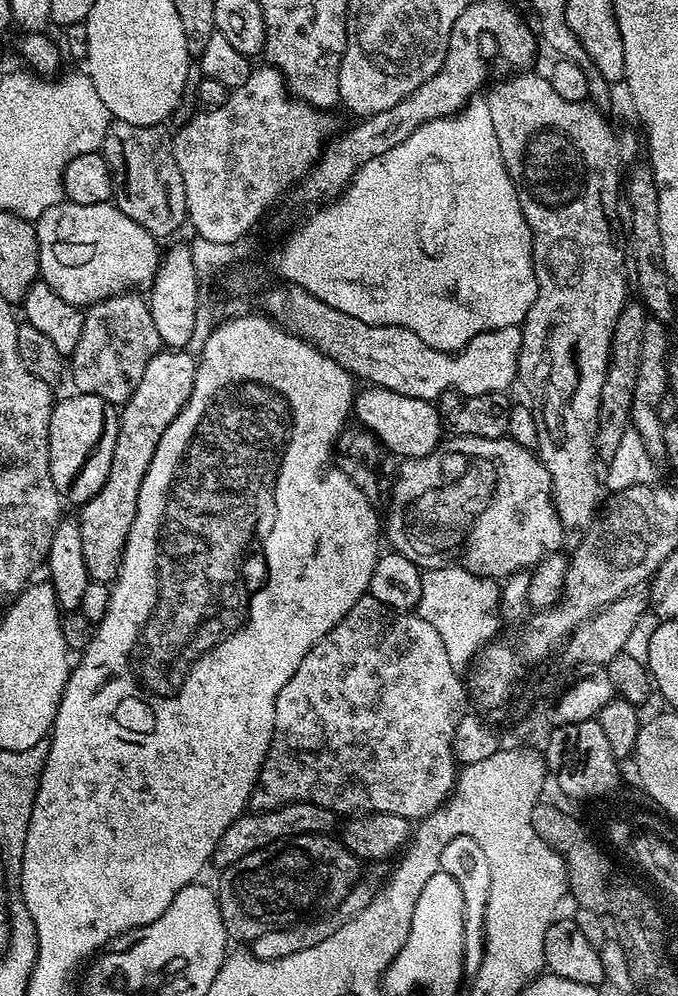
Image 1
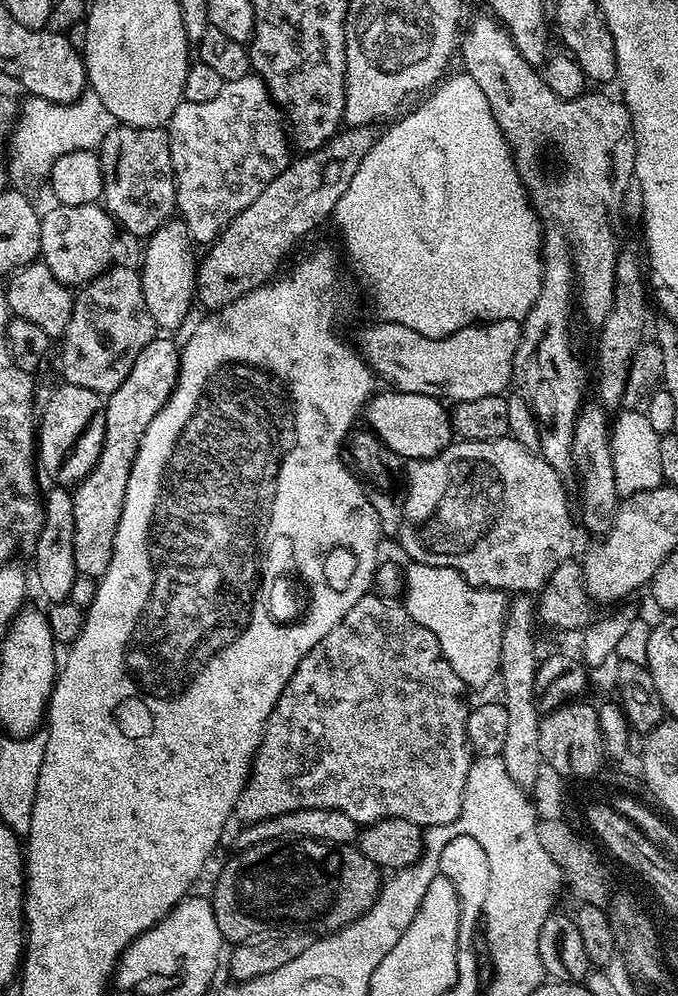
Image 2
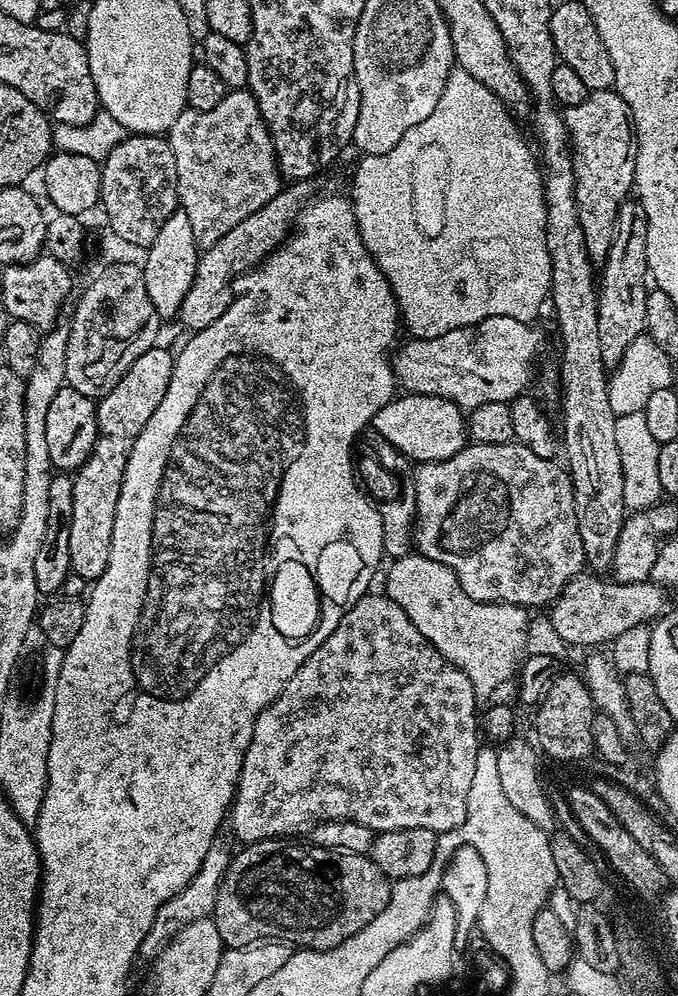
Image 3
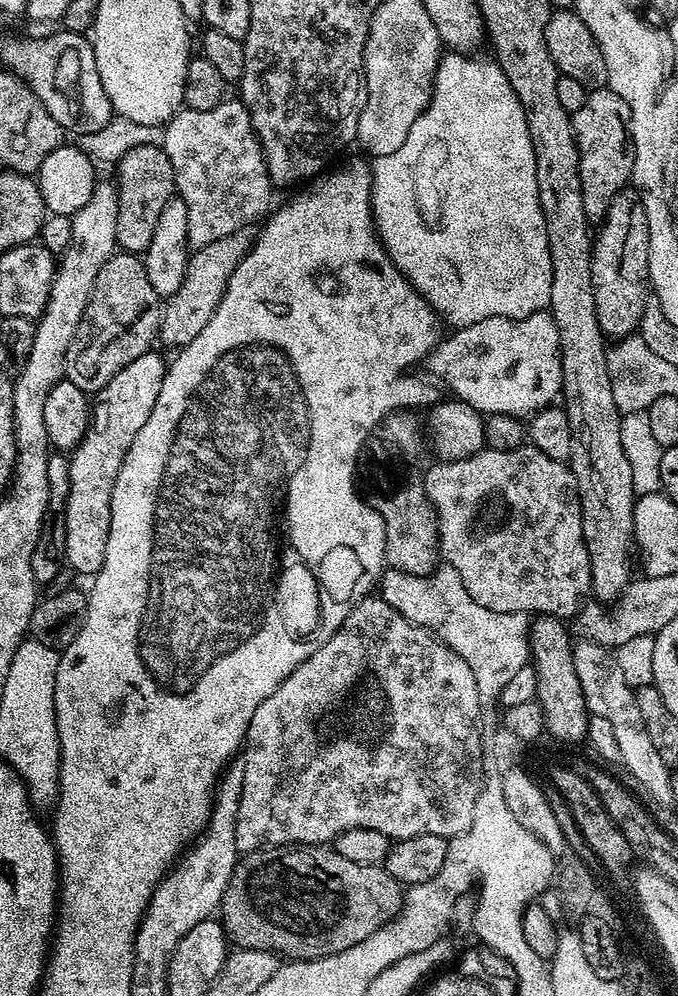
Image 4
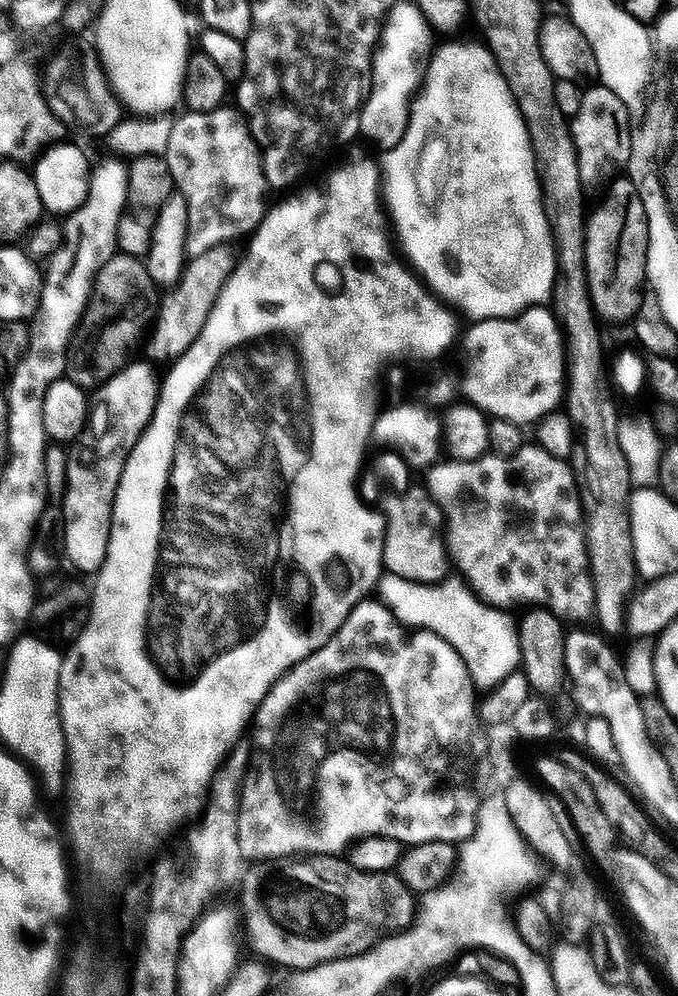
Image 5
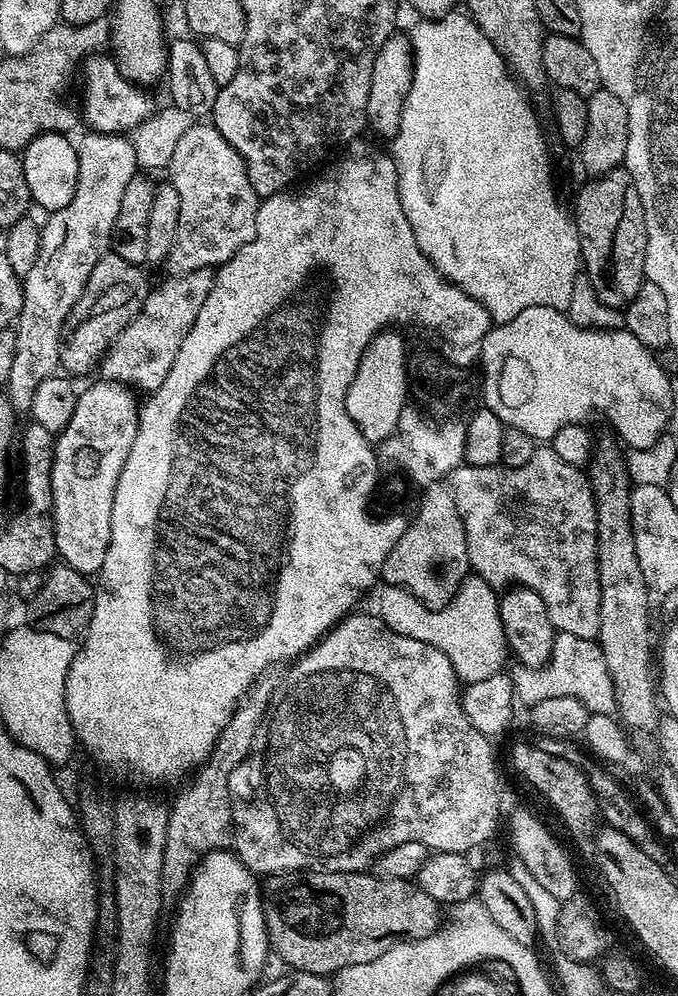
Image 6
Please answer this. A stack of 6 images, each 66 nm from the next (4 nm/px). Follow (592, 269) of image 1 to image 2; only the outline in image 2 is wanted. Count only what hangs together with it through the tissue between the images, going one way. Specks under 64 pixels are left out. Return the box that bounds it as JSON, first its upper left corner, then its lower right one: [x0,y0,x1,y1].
[458,14,636,474]

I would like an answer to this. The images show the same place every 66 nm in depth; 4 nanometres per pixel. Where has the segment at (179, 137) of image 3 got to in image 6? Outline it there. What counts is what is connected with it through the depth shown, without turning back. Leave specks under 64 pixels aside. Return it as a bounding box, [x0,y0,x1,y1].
[166,122,261,276]

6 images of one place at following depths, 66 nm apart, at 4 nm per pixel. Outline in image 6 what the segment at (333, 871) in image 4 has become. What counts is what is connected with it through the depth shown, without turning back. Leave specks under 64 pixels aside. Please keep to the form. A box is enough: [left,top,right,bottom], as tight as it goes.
[262,871,441,977]

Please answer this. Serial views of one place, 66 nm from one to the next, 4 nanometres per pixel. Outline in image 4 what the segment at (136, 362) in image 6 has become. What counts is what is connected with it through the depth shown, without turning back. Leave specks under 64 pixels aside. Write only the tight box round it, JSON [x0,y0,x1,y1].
[158,227,257,346]

